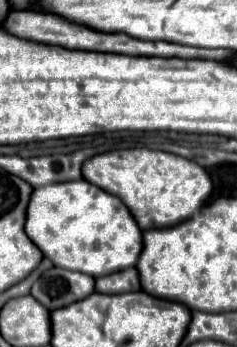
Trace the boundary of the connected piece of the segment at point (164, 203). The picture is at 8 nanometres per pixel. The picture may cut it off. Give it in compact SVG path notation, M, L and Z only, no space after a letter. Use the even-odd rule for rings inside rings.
M117 149L95 155L85 163L83 179L119 197L143 231L151 227L173 227L193 217L213 191L207 171L195 161L151 149Z

